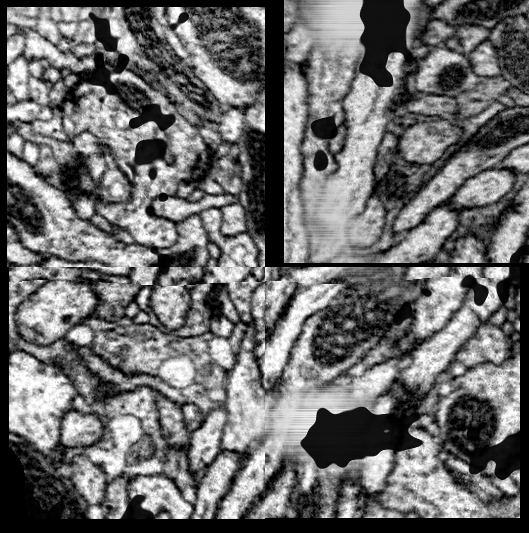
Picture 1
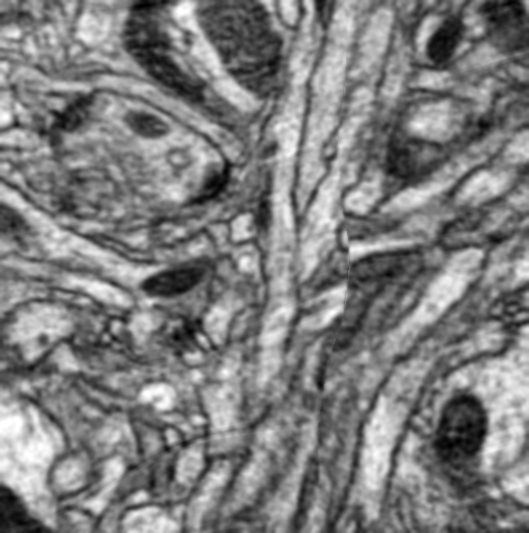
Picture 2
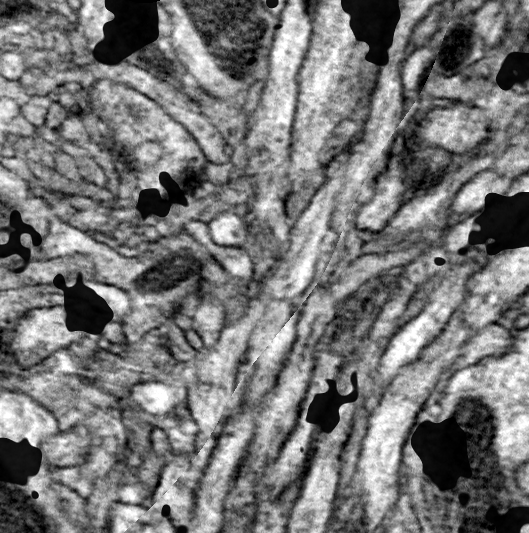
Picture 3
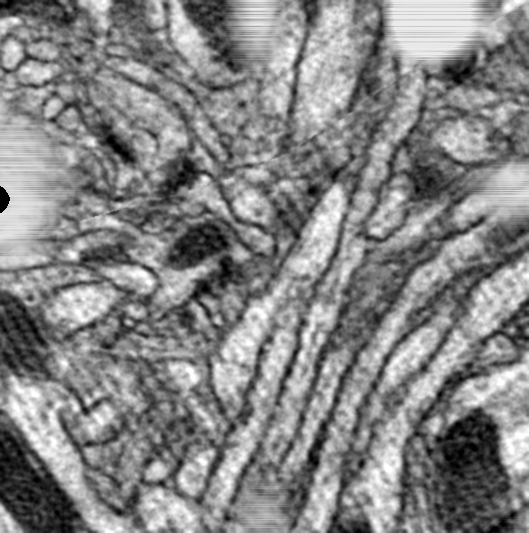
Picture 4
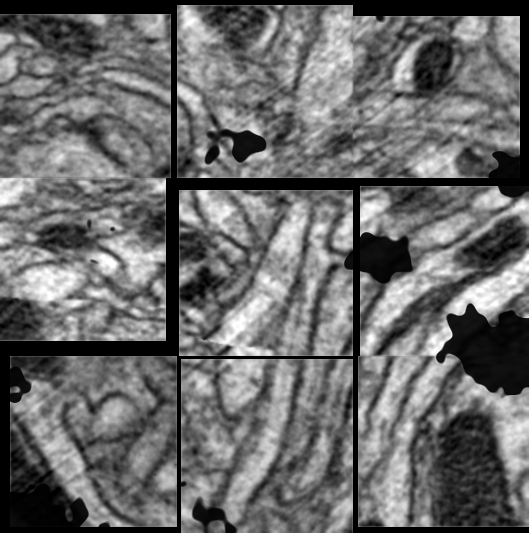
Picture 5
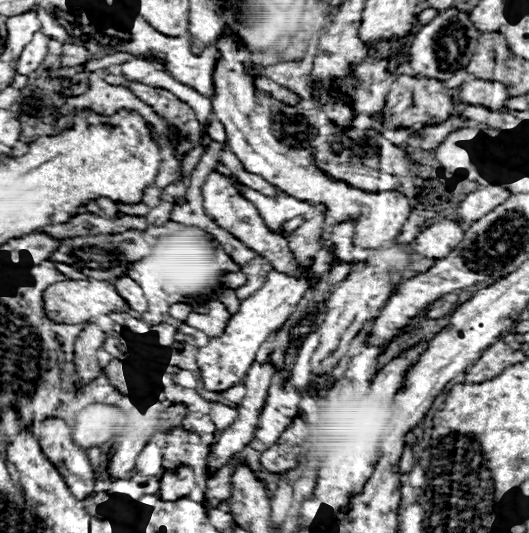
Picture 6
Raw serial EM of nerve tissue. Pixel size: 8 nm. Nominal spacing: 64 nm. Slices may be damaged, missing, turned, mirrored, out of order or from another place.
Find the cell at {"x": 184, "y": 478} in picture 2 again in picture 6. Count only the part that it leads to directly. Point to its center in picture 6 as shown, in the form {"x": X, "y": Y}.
{"x": 176, "y": 484}

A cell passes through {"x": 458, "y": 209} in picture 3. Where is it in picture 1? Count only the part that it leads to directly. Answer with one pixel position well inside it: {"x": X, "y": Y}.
{"x": 488, "y": 188}

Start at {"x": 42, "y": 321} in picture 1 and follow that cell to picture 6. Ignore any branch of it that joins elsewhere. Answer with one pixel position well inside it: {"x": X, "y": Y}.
{"x": 71, "y": 302}

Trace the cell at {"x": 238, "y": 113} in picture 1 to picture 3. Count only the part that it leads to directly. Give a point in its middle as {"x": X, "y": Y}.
{"x": 251, "y": 98}

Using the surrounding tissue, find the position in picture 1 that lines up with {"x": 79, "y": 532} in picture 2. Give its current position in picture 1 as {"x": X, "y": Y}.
{"x": 93, "y": 484}

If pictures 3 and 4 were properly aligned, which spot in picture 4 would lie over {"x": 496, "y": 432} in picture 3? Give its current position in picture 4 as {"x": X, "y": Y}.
{"x": 499, "y": 442}

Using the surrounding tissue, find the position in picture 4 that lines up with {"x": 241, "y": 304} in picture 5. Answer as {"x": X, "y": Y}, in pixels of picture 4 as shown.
{"x": 266, "y": 292}

